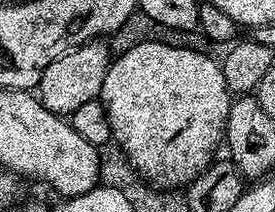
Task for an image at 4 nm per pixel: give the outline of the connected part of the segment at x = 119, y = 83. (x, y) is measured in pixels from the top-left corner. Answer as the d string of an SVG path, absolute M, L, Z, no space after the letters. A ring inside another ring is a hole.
M139 43L139 47L131 47L131 51L112 58L106 78L103 79L99 100L107 111L107 119L111 123L111 131L113 132L113 141L116 148L125 154L126 159L133 165L137 173L152 186L160 187L166 191L177 191L182 187L188 187L215 160L213 152L216 151L217 144L220 146L223 141L225 120L229 114L231 104L231 94L227 83L223 79L223 71L220 64L216 60L212 61L211 58L212 56L209 53L196 53L190 49L167 47L163 43Z

